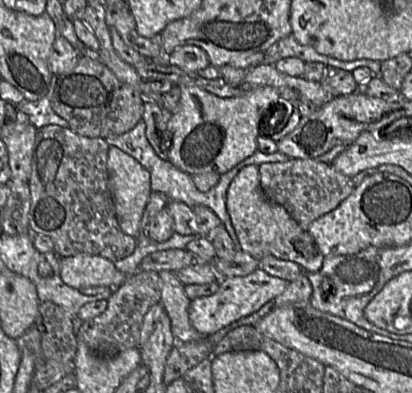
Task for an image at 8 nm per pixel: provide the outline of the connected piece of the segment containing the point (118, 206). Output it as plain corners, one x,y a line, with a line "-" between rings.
115,146
108,151
107,169
109,188
113,198
117,221
121,230
137,240
140,222
151,194
150,173
136,159

